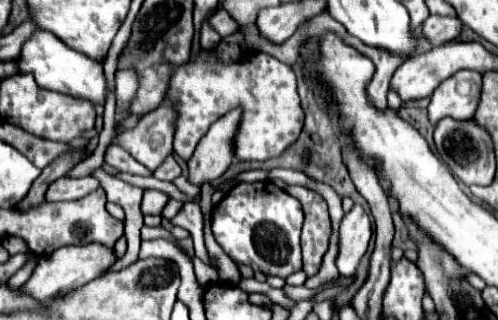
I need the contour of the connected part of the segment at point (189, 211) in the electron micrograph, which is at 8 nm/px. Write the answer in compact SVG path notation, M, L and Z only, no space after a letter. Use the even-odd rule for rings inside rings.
M193 202L186 203L181 208L181 212L178 212L171 222L191 232L191 238L195 242L195 256L201 262L207 262L207 250L203 246L203 218L201 218L199 204Z

